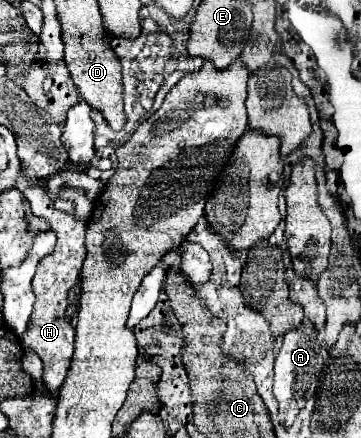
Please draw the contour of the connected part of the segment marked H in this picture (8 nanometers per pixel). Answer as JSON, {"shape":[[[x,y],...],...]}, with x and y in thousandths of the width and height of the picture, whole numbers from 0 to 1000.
{"shape":[[[78,425],[66,434],[72,457],[83,461],[83,475],[94,484],[94,493],[127,498],[139,521],[161,534],[161,553],[155,566],[139,584],[127,584],[122,594],[111,594],[105,612],[100,612],[100,630],[89,639],[89,662],[100,671],[100,689],[94,689],[94,712],[83,721],[78,749],[72,758],[55,767],[55,781],[66,795],[94,799],[116,826],[122,826],[122,877],[127,886],[139,886],[139,900],[161,900],[177,863],[194,845],[194,826],[205,813],[205,744],[194,735],[194,726],[183,721],[183,708],[194,699],[188,685],[188,667],[205,658],[205,648],[222,639],[222,616],[238,589],[238,502],[216,502],[199,489],[177,489],[166,479],[155,479],[144,470],[144,452],[127,443],[127,434],[116,425]]]}

